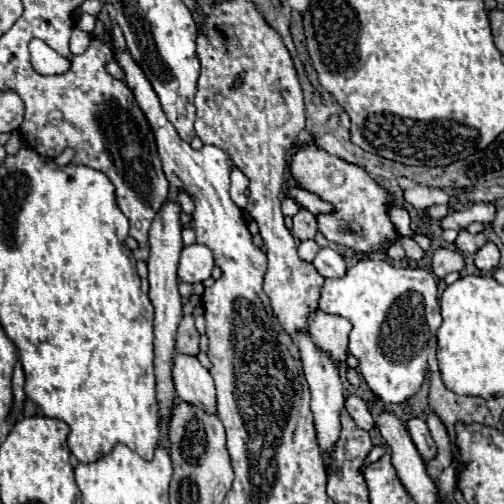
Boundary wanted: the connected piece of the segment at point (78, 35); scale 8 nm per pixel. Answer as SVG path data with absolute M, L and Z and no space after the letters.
M74 28L72 38L70 38L70 50L72 50L74 54L82 54L82 52L88 48L88 44L90 44L90 36L88 36L86 32Z

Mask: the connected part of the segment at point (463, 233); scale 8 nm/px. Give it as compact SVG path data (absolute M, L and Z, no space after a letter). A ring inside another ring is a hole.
M460 230L458 232L458 238L456 238L456 248L464 254L476 254L484 244L488 242L486 234L484 232L478 232L478 234L472 234L468 230Z

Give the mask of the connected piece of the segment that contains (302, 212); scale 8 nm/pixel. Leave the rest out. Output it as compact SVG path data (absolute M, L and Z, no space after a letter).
M300 208L296 214L294 214L294 228L292 228L292 236L296 240L308 240L308 238L314 238L316 232L318 232L318 224L316 224L316 216L306 210L306 208Z

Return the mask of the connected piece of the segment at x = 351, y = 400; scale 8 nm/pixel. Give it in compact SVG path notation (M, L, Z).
M354 394L346 396L344 408L348 410L348 414L354 418L354 422L356 422L360 428L370 430L370 428L374 426L374 418L372 418L372 414L368 412L368 406L366 406L366 402L364 402L362 398L358 398L358 396L354 396Z

